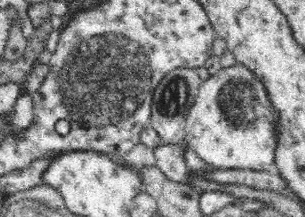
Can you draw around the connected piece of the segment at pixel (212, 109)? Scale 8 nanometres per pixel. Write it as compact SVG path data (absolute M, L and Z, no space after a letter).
M241 63L222 68L202 81L194 104L187 114L185 138L180 145L160 144L154 149L156 166L170 181L180 182L186 174L182 148L193 150L206 165L222 170L274 170L278 148L279 113L268 91L254 72Z

